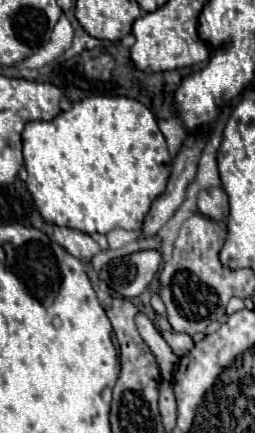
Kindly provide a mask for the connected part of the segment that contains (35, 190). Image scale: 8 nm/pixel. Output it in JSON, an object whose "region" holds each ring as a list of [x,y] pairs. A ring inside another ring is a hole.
{"region":[[[92,95],[92,97],[84,97],[82,101],[72,103],[72,107],[68,111],[58,113],[52,121],[30,121],[24,127],[22,133],[22,143],[24,143],[24,165],[28,171],[28,179],[26,179],[26,187],[34,199],[36,209],[42,213],[42,217],[48,223],[60,225],[60,227],[70,227],[70,229],[78,229],[84,233],[108,233],[112,229],[126,229],[126,231],[138,231],[142,227],[142,221],[146,217],[146,213],[150,211],[152,201],[158,197],[158,193],[162,193],[162,189],[166,189],[166,181],[170,177],[170,155],[168,155],[168,147],[166,147],[166,139],[160,133],[154,115],[150,113],[150,109],[146,105],[142,105],[136,99],[130,97],[106,97],[106,95]]]}

